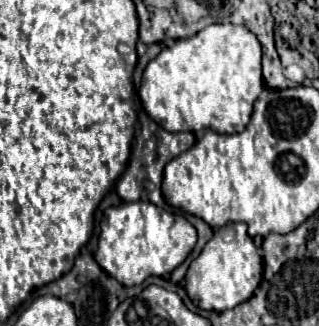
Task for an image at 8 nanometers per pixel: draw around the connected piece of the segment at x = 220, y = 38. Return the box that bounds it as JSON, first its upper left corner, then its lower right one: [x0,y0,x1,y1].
[139,24,263,134]

